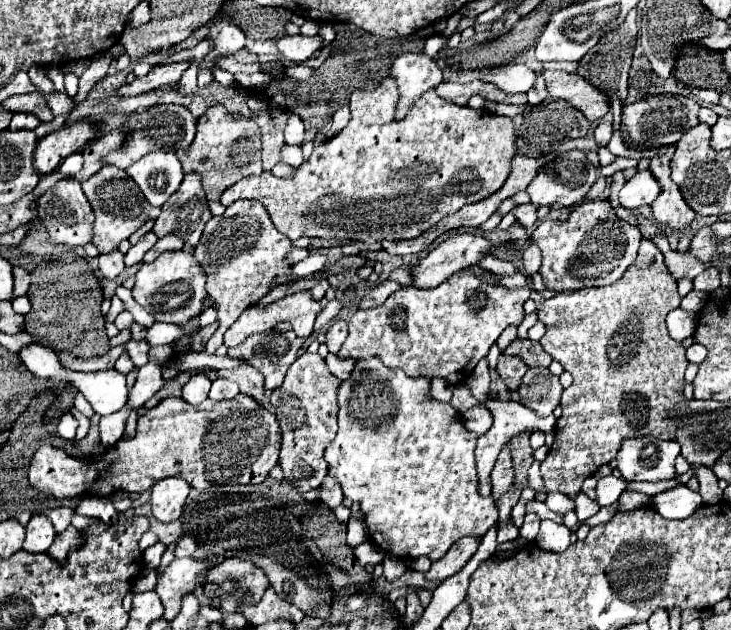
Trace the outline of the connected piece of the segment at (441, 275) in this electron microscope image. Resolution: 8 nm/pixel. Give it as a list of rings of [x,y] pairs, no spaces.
[[[453,235],[441,245],[437,245],[425,259],[409,265],[413,287],[431,289],[449,279],[453,273],[475,265],[483,253],[489,253],[491,241],[481,235]]]

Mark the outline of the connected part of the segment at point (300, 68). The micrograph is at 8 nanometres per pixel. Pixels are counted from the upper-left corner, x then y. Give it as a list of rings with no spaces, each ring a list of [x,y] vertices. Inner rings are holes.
[[[291,65],[291,67],[287,67],[287,75],[299,77],[299,81],[307,81],[307,77],[311,77],[313,73],[315,73],[315,69],[307,67],[307,65]]]

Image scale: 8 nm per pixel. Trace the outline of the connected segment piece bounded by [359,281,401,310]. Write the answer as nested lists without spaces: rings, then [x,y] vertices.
[[[383,281],[383,283],[377,283],[377,285],[371,285],[363,301],[359,303],[359,309],[365,310],[375,307],[375,305],[381,305],[385,303],[385,299],[397,291],[401,285],[395,283],[395,281]]]

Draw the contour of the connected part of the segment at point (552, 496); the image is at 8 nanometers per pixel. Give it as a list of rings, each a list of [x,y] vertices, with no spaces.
[[[548,493],[545,503],[547,503],[555,513],[561,513],[561,515],[565,515],[567,511],[575,509],[574,500],[562,493]]]

